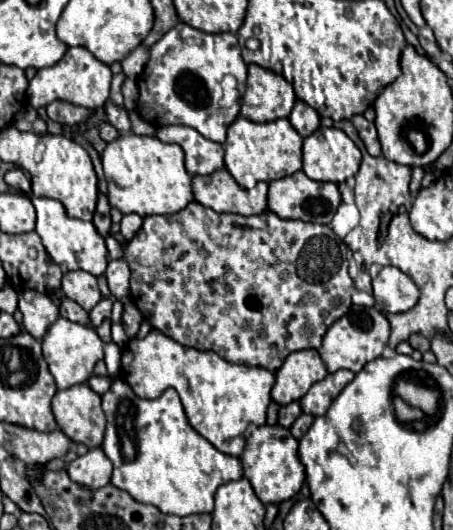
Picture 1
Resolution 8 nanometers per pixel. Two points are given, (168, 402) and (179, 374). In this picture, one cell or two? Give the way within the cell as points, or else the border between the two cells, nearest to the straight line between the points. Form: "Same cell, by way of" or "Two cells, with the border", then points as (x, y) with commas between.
Two cells, with the border (120, 377), (129, 384), (129, 387), (136, 393), (136, 396), (146, 400), (158, 398), (168, 388), (174, 388), (178, 392), (190, 426), (208, 440)

